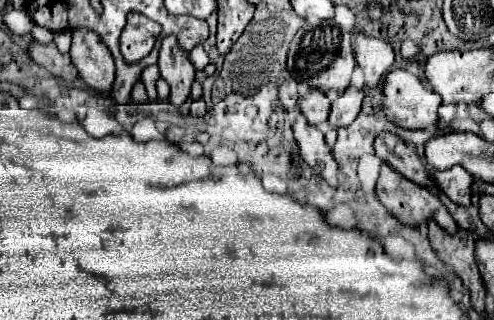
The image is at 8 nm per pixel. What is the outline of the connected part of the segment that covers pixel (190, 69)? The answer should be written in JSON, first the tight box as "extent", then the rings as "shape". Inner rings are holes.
{"extent":[159,35,195,105],"shape":[[[167,35],[161,45],[159,53],[159,69],[161,77],[169,83],[171,95],[169,101],[173,105],[181,105],[189,93],[191,93],[191,83],[195,79],[195,65],[189,59],[189,53],[179,47],[175,35]]]}

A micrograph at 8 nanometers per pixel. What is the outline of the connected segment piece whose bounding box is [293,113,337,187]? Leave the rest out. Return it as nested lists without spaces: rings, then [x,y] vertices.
[[[299,113],[295,123],[293,123],[293,131],[295,131],[295,139],[299,143],[301,149],[301,157],[323,177],[327,179],[329,185],[337,185],[337,163],[331,155],[331,149],[325,145],[323,133],[309,125],[307,119]]]

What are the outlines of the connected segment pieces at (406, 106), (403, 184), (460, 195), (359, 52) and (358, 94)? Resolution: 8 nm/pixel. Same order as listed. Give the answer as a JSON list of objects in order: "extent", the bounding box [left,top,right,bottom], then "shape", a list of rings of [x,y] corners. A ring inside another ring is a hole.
[{"extent":[383,69,441,129],"shape":[[[393,69],[387,79],[385,79],[385,89],[383,89],[383,113],[387,119],[391,119],[395,125],[403,129],[427,129],[427,127],[437,127],[437,109],[441,105],[441,97],[435,91],[429,91],[421,79],[405,69]]]},{"extent":[377,163,457,231],"shape":[[[381,163],[381,173],[377,179],[377,197],[379,201],[405,225],[419,225],[421,221],[429,221],[435,219],[437,223],[441,223],[441,227],[445,231],[457,231],[457,223],[453,221],[453,217],[449,215],[449,211],[445,209],[445,205],[439,201],[439,197],[435,193],[431,193],[427,187],[409,181],[407,177],[403,177],[401,173],[397,173],[389,163]]]},{"extent":[431,165,475,207],"shape":[[[455,165],[447,171],[437,171],[437,169],[431,169],[431,175],[435,177],[437,181],[437,187],[447,195],[451,197],[455,203],[459,205],[465,205],[469,207],[471,205],[471,185],[475,183],[475,177],[465,171],[461,165]]]},{"extent":[355,33,395,89],"shape":[[[355,33],[355,61],[365,73],[365,85],[375,89],[381,77],[393,67],[395,51],[393,45],[383,39]]]},{"extent":[329,87,363,127],"shape":[[[347,87],[333,101],[329,123],[333,127],[347,127],[347,125],[351,125],[355,121],[355,117],[359,115],[359,111],[361,111],[361,101],[363,101],[363,89]]]}]

